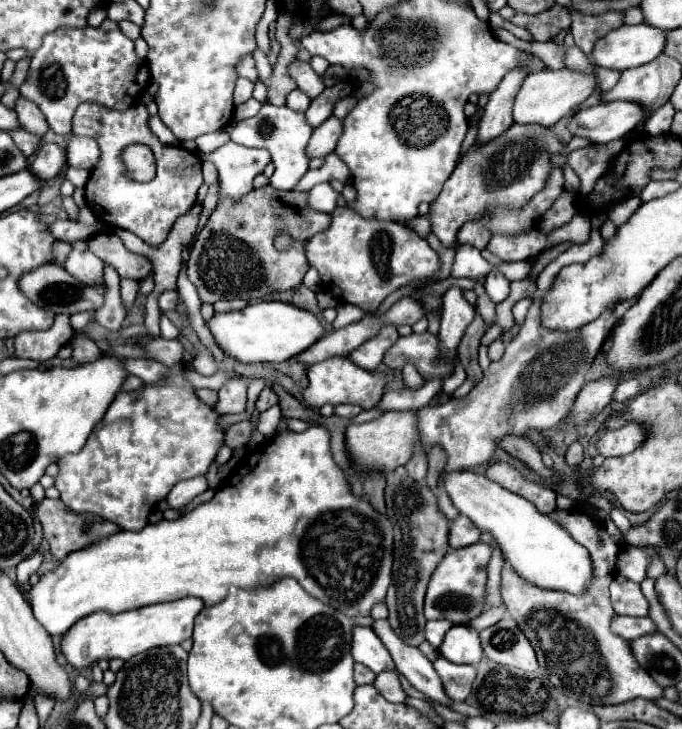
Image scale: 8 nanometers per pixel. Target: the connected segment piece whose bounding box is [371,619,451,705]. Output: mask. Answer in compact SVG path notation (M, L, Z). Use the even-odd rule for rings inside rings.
M377 619L373 621L373 631L375 635L383 641L383 645L387 647L387 651L391 653L395 665L397 665L397 671L407 677L407 681L419 689L421 693L425 693L429 699L433 701L439 701L443 705L449 705L451 699L445 695L443 691L443 685L441 685L441 679L439 675L435 673L433 665L429 663L429 659L417 649L417 647L409 647L405 645L391 629L389 621L387 619Z

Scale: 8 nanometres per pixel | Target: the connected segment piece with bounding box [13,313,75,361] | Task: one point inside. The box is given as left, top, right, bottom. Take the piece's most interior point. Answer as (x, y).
(38, 345)

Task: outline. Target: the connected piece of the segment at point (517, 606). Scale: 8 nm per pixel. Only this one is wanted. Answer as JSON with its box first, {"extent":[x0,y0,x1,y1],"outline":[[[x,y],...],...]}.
{"extent":[501,509,663,705],"outline":[[[577,509],[551,513],[569,533],[587,547],[593,559],[595,579],[589,593],[575,597],[571,593],[545,591],[523,581],[507,563],[503,565],[501,595],[509,615],[515,619],[523,635],[531,641],[539,667],[547,673],[559,695],[565,695],[571,703],[581,705],[621,705],[631,699],[661,699],[663,687],[655,685],[655,679],[635,661],[631,643],[611,633],[611,621],[615,611],[609,601],[609,583],[615,575],[615,559],[619,553],[617,543],[607,535],[601,521],[591,519]]]}

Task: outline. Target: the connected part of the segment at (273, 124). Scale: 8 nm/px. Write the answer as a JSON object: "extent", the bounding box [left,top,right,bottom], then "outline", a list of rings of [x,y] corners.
{"extent":[231,105,313,189],"outline":[[[265,105],[255,117],[239,121],[231,131],[231,141],[241,145],[255,145],[263,147],[271,153],[271,159],[275,163],[275,175],[269,179],[275,189],[295,189],[295,185],[301,181],[301,177],[309,169],[309,157],[307,157],[307,141],[313,133],[313,127],[307,125],[303,113],[295,113],[289,107],[275,107]]]}

